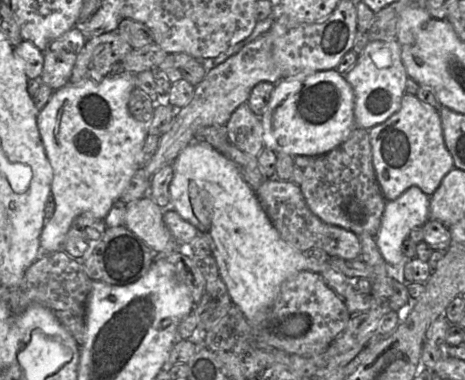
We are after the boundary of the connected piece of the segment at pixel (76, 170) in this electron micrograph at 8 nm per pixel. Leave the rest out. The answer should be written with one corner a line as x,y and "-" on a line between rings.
124,73
118,78
107,75
100,81
68,83
54,91
46,106
38,112
37,127
53,173
51,195
55,200
54,215
40,232
38,257
63,249
71,224
79,215
89,213
104,220
138,170
139,155
148,136
149,123
136,120
128,110
130,94
135,88
136,74
132,73

